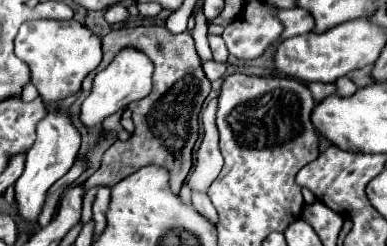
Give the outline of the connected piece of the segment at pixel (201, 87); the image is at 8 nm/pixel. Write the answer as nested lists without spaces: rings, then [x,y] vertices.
[[[149,25],[149,27],[133,27],[133,29],[115,29],[103,37],[103,61],[95,69],[99,73],[109,65],[115,53],[125,45],[139,45],[139,49],[155,63],[155,79],[153,91],[145,99],[139,99],[129,105],[133,111],[135,131],[127,141],[115,141],[103,155],[101,167],[83,183],[83,189],[89,191],[93,187],[113,187],[123,177],[131,175],[135,167],[143,165],[159,165],[169,171],[169,185],[175,195],[179,193],[191,165],[193,165],[193,147],[199,137],[199,111],[209,95],[211,83],[201,69],[201,59],[195,51],[191,33],[171,33],[169,29]]]

